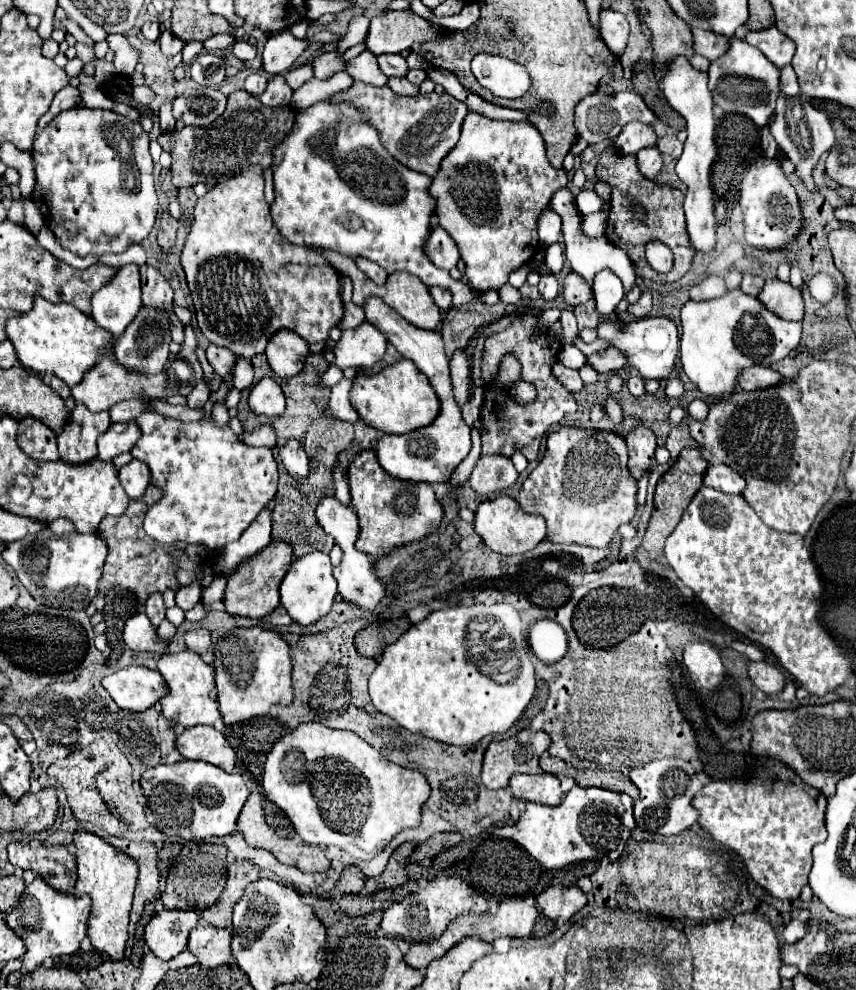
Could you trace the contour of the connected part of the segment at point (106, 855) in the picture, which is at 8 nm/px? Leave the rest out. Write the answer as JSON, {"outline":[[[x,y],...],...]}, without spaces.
{"outline":[[[78,831],[74,833],[76,863],[78,863],[78,881],[74,895],[88,893],[92,899],[92,913],[88,917],[88,939],[98,953],[106,953],[110,959],[120,961],[124,957],[124,945],[128,941],[128,915],[132,907],[132,895],[136,885],[136,865],[128,855],[112,849],[104,839]]]}

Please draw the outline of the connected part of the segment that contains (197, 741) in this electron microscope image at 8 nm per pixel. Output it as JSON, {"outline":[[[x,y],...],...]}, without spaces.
{"outline":[[[196,725],[184,729],[182,735],[176,737],[176,749],[184,759],[214,763],[226,773],[230,773],[236,763],[236,753],[226,737],[210,725]]]}

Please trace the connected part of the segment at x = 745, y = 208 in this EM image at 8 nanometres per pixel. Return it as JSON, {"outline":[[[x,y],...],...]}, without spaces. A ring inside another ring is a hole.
{"outline":[[[758,159],[742,179],[740,185],[740,207],[744,215],[744,237],[754,249],[780,251],[788,247],[802,231],[802,209],[794,187],[784,175],[776,159]],[[770,201],[770,209],[768,209]]]}

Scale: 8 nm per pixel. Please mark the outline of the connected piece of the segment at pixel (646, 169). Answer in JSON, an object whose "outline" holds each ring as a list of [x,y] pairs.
{"outline":[[[656,147],[642,149],[642,151],[636,153],[636,159],[638,159],[638,169],[640,169],[640,173],[642,173],[646,179],[654,181],[654,179],[658,177],[658,173],[660,173],[660,167],[662,167],[662,155],[660,155],[660,151],[658,151]]]}

